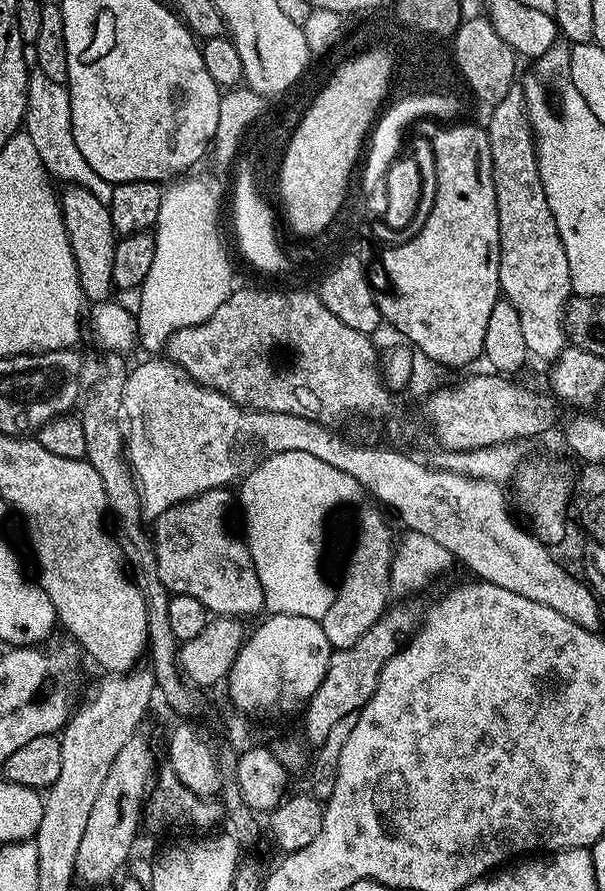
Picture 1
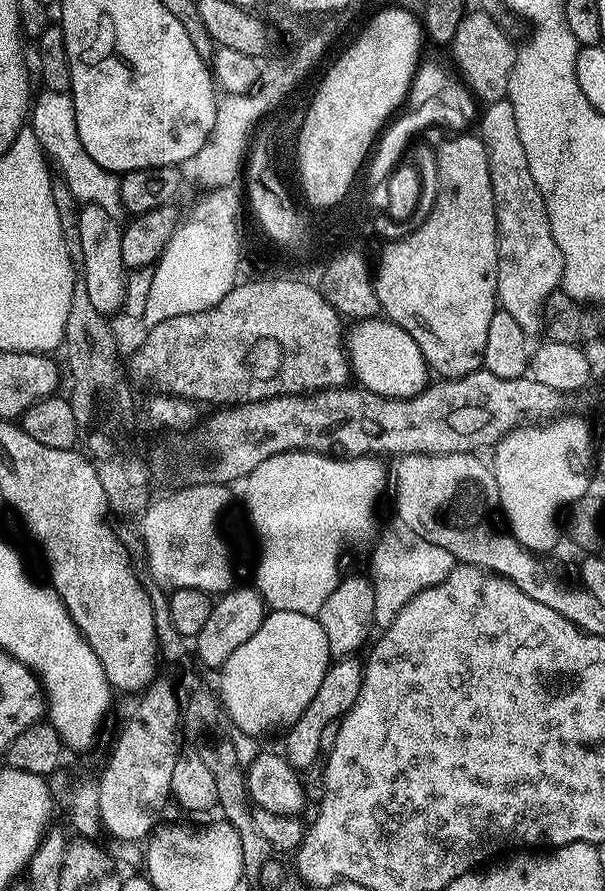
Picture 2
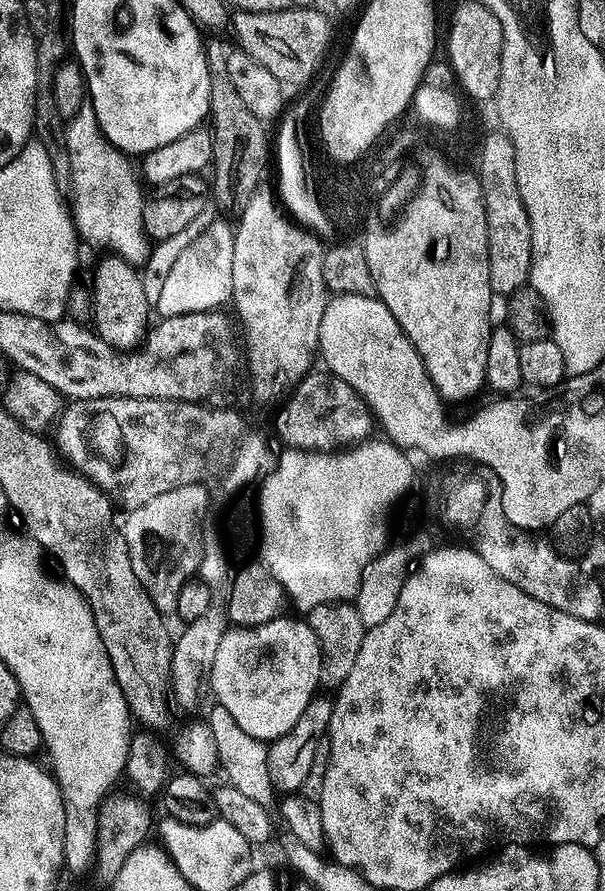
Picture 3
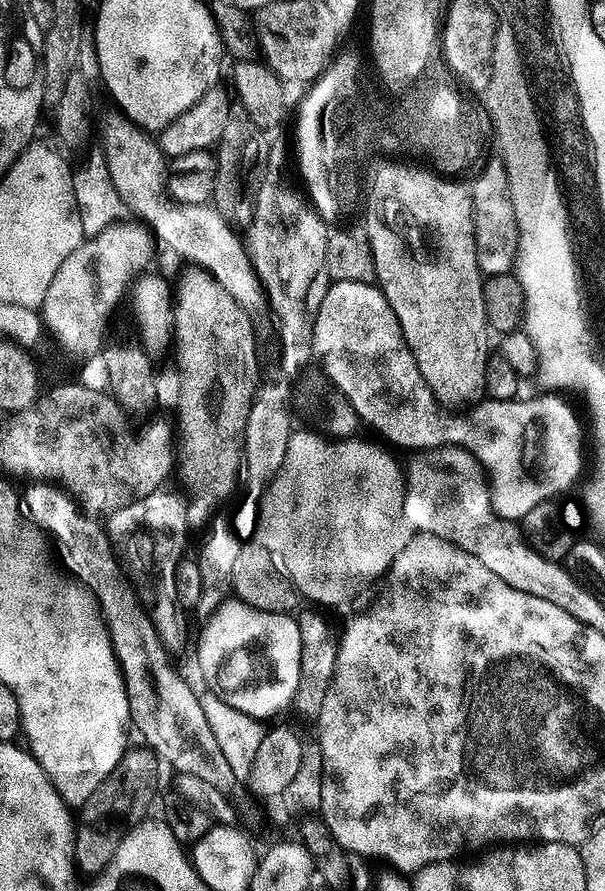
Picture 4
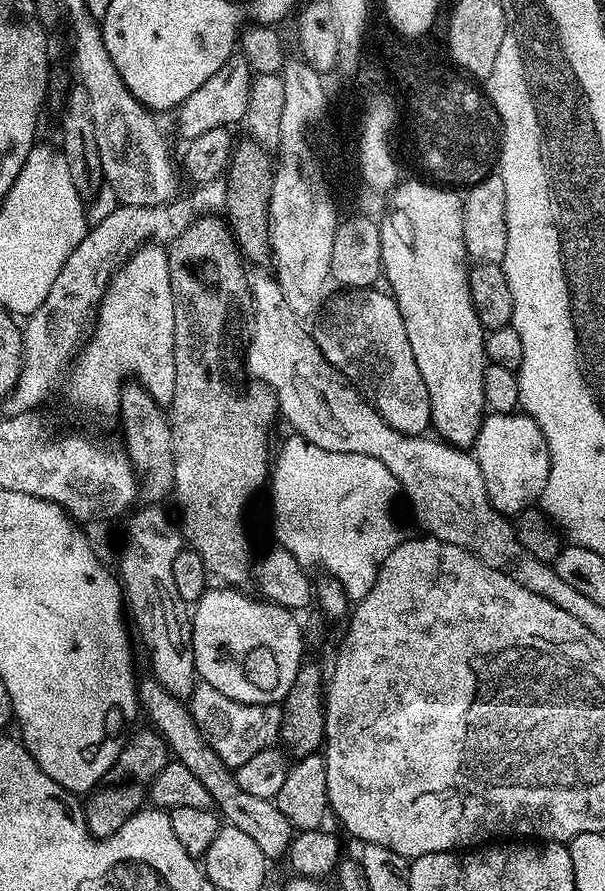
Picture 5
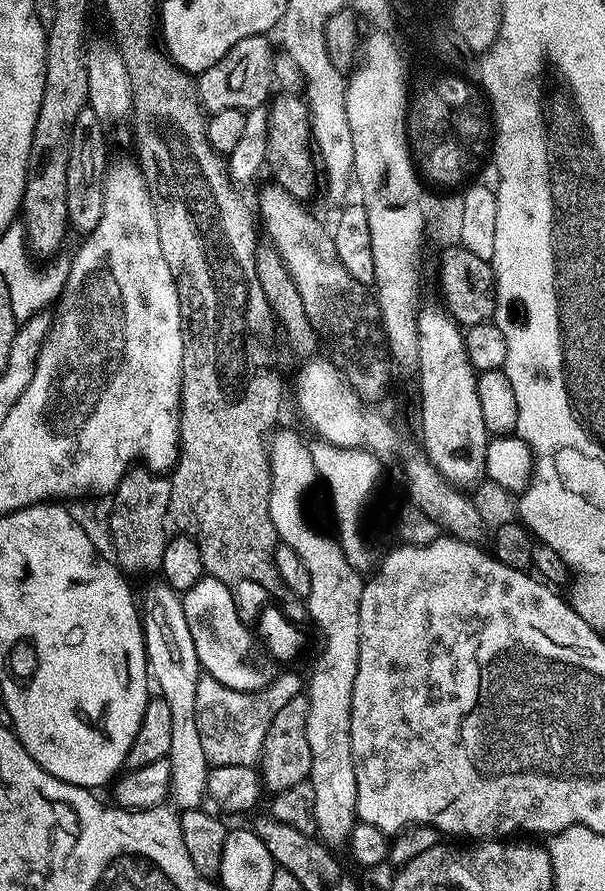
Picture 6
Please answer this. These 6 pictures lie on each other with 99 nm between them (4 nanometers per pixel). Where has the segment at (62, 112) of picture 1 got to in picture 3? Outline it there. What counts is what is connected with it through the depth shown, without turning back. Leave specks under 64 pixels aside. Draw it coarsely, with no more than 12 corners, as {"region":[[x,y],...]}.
{"region":[[91,103],[67,117],[76,234],[133,266],[150,241],[133,161]]}

